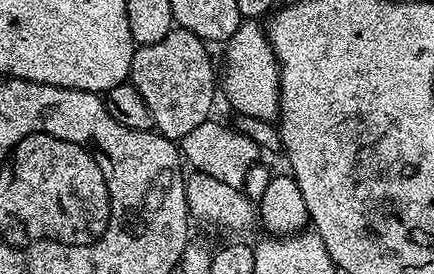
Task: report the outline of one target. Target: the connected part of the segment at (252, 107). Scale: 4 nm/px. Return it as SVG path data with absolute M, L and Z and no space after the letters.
M243 22L224 48L225 77L220 77L219 84L222 89L225 87L225 96L229 99L230 106L253 120L276 121L281 110L281 67L277 65L275 50L271 46L266 29L257 22Z

